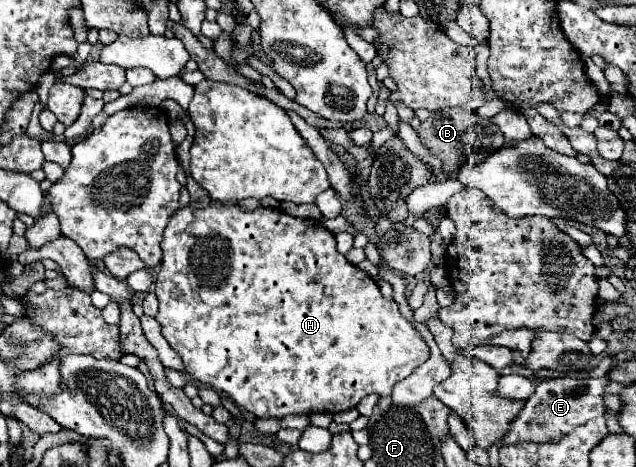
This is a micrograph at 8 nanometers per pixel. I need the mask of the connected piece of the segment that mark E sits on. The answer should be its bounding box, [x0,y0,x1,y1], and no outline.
[501,375,607,445]

